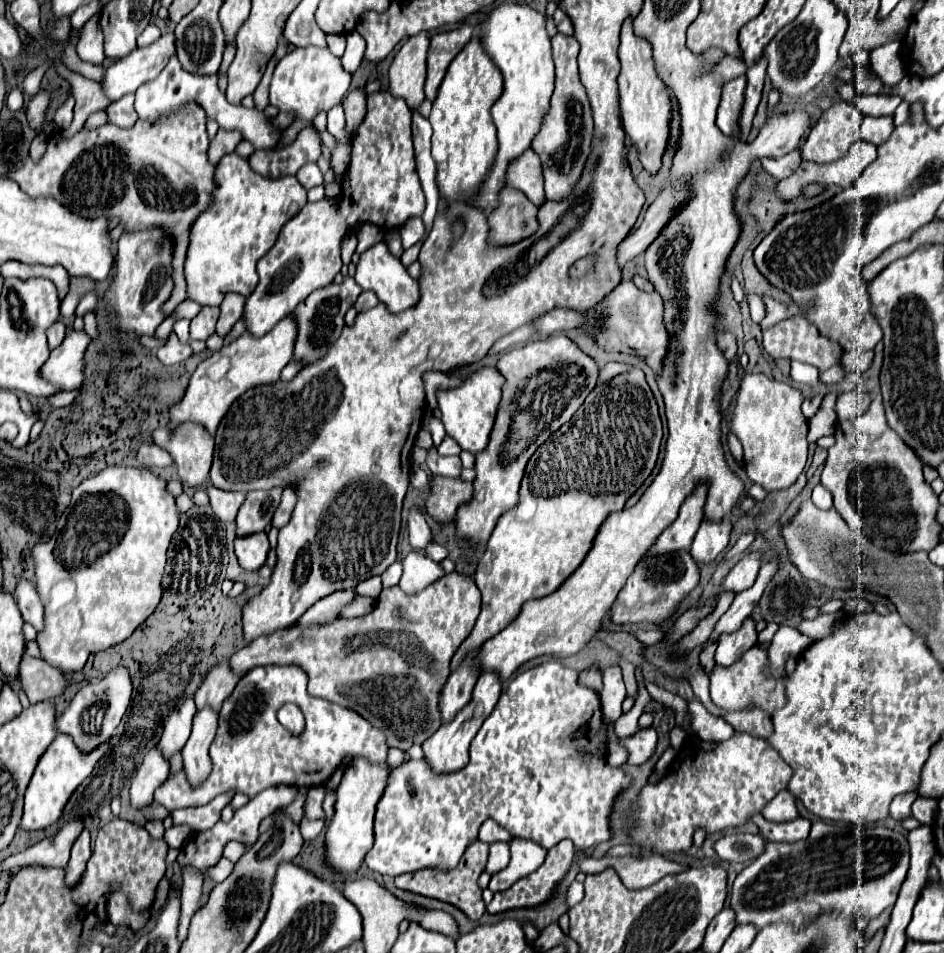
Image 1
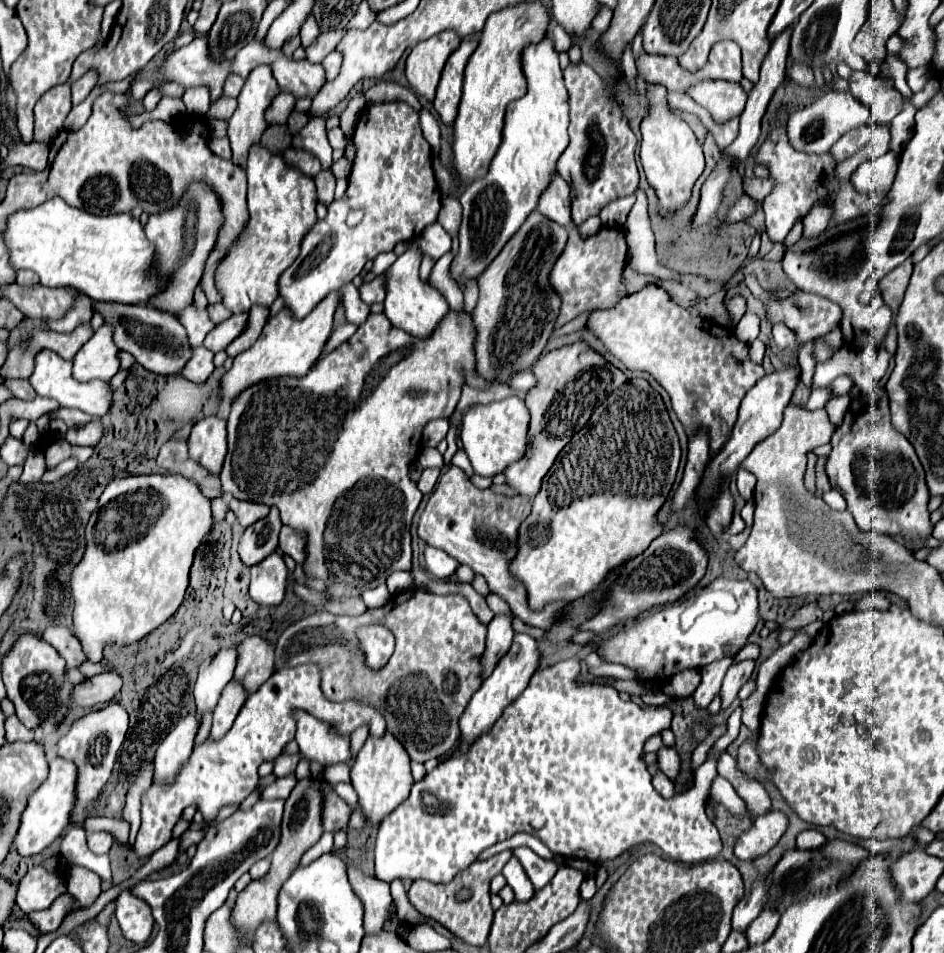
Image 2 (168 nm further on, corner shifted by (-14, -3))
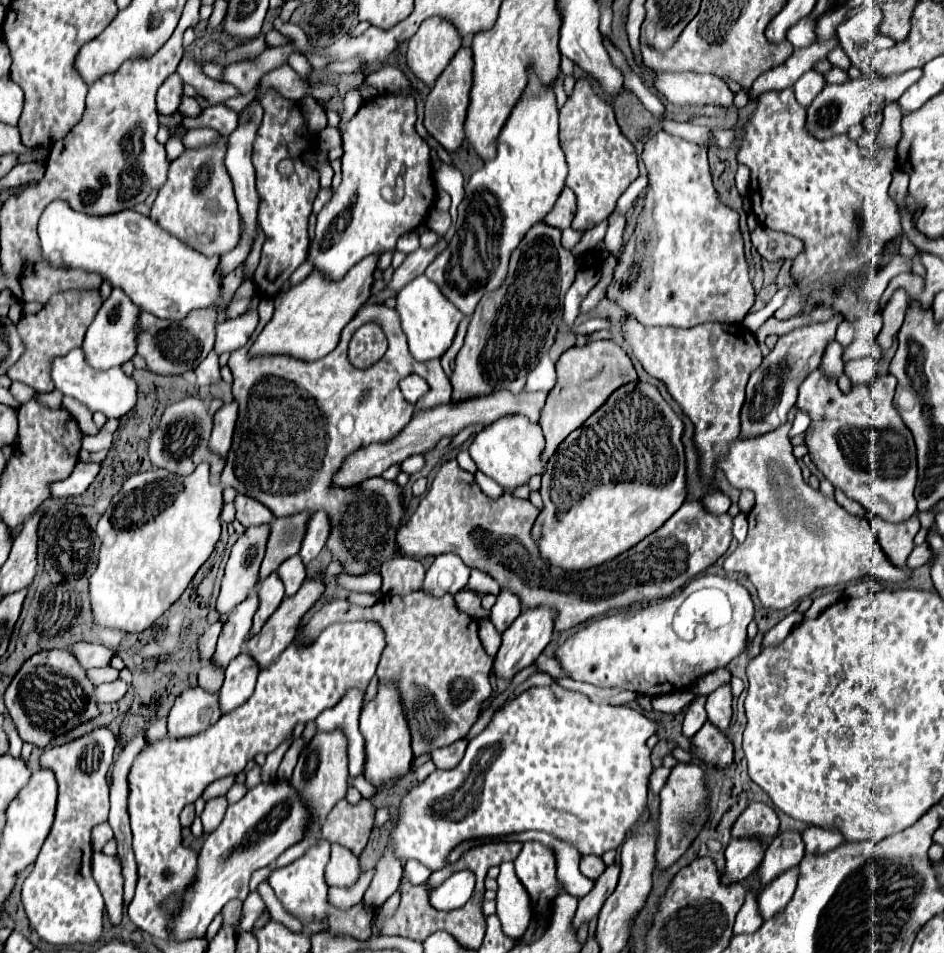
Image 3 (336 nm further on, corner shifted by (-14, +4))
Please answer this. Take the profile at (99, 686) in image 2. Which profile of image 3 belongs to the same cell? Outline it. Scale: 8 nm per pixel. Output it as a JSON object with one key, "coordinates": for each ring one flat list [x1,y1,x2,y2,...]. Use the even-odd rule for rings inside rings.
{"coordinates":[[122,679,114,681,114,683,106,683,106,685,98,685,96,687,96,697,100,703,116,703,120,701,128,691,128,683,124,683]]}

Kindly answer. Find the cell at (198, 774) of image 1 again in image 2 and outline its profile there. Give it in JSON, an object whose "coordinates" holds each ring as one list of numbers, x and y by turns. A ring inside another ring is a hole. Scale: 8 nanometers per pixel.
{"coordinates":[[230,682,230,686,226,686,226,690,222,690,222,696,214,710,214,722,212,722,212,732,210,732,208,740,218,740,232,728,232,722,238,716,246,698,248,698,248,694,244,692,244,688,238,682]]}

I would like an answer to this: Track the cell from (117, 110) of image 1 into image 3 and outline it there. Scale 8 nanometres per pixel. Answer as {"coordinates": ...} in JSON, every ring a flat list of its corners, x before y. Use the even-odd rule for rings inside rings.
{"coordinates":[[172,73,156,93,156,105,160,115,172,115,178,111,184,95,184,81,178,73]]}

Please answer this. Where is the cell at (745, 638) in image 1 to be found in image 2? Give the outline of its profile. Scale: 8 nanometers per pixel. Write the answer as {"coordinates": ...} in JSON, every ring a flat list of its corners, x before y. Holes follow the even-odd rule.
{"coordinates":[[742,660,742,662,736,662,728,670,728,674,724,678,724,684,722,684,722,690,720,690,720,694,722,694,722,708,728,708,732,704,732,700,738,696,738,690,752,676,754,666,756,666,754,660]]}

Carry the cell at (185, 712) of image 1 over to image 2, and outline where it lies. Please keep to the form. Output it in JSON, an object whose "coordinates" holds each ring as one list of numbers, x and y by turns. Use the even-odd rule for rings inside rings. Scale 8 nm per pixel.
{"coordinates":[[236,648,220,650,216,656,212,656,200,666,198,680,194,686,198,722,202,722,202,716,206,712,212,712,214,706,218,704,224,686,232,680,234,666,236,666]]}

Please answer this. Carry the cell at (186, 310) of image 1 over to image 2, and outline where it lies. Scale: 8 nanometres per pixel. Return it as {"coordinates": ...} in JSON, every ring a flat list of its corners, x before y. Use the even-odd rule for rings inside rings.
{"coordinates":[[208,304,208,306,206,306,206,312,208,312,208,316,210,316,210,320,212,320,214,324,218,324,218,322,222,322,224,318,230,316,230,312,228,312,222,304]]}

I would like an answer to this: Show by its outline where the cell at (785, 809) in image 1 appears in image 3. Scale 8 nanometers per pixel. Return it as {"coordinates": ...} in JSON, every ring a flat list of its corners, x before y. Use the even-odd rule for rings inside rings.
{"coordinates":[[732,839,724,855,726,867,720,871,720,883,740,883,758,867,758,863,762,863,764,847,758,839]]}

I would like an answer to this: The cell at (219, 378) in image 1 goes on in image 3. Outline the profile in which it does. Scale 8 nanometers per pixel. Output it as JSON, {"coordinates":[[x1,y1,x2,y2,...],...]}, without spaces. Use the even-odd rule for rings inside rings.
{"coordinates":[[370,255,362,259,362,263,356,263,356,267,350,269,348,275,344,275,344,279,340,281,326,279,322,273,312,271,290,291,278,293,274,297,274,317,254,341,250,355,290,355,304,361,316,361,334,351,342,329,370,297,378,259,380,255]]}

